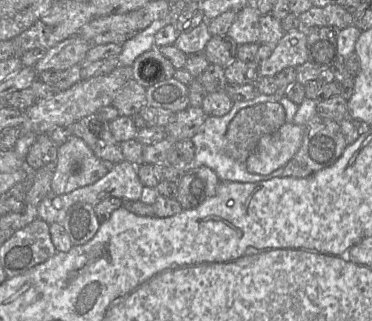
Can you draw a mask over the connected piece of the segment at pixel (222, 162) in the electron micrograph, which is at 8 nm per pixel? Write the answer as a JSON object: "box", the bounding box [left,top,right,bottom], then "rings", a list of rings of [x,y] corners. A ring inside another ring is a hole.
{"box":[190,93,283,183],"rings":[[[277,93],[271,95],[258,94],[256,97],[250,100],[233,102],[231,110],[223,116],[207,116],[202,127],[191,139],[195,145],[195,156],[192,162],[190,162],[190,167],[195,168],[199,166],[207,166],[217,174],[220,182],[253,183],[259,181],[267,181],[271,179],[279,179],[280,177],[282,177],[283,167],[268,175],[253,174],[247,170],[244,162],[237,161],[225,153],[225,134],[229,123],[235,117],[235,115],[242,108],[262,102],[279,102],[281,97],[283,96],[280,96]]]}

